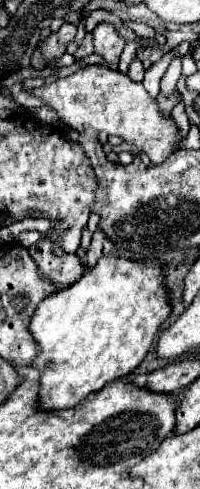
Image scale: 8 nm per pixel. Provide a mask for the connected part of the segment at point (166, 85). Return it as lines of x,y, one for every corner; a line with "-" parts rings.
174,58
172,64
168,66
162,82
160,82
160,94
170,96
176,90
176,82
178,82
180,74
182,74
182,60
180,58

